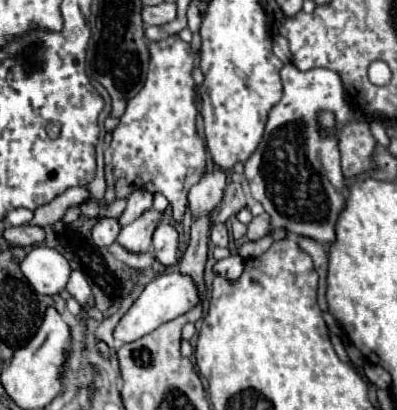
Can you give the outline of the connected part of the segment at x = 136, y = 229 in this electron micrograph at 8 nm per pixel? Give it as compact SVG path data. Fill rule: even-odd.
M145 211L139 219L125 225L117 237L117 243L125 247L129 253L147 253L151 249L151 235L161 221L163 213L159 211Z

